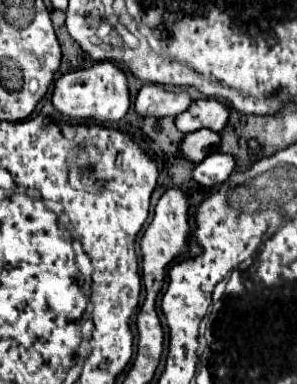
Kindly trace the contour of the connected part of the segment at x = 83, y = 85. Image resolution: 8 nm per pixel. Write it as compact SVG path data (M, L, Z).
M98 62L90 68L62 74L52 92L54 108L72 120L94 120L94 122L118 122L130 108L130 94L124 72L114 62Z

